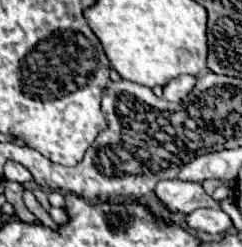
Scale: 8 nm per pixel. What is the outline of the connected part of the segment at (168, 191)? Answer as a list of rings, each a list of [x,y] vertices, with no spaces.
[[[181,179],[161,181],[157,183],[155,193],[171,211],[179,213],[191,213],[199,207],[219,208],[219,203],[205,193],[203,185],[193,181],[181,181]]]

